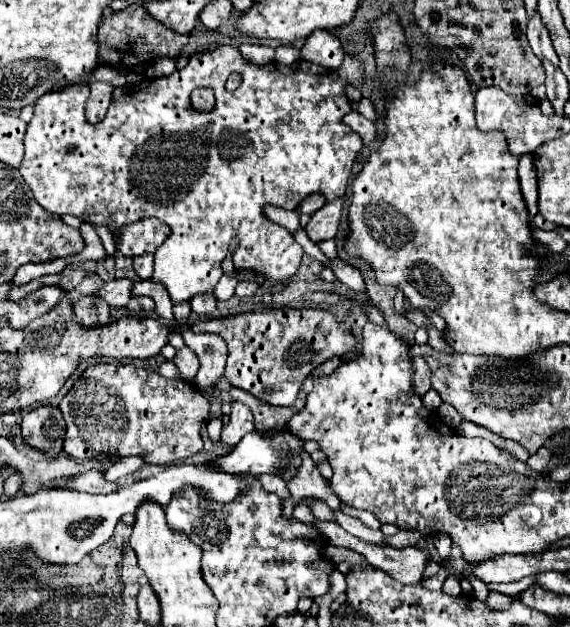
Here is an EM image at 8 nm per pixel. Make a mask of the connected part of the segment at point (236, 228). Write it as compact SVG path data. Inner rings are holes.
M221 46L221 48L211 50L211 52L195 54L183 70L175 70L169 76L159 76L159 78L153 78L153 80L147 80L147 82L141 80L141 82L129 84L125 88L115 88L115 92L111 96L109 110L107 110L105 118L99 124L89 124L85 116L85 105L90 94L89 86L85 84L65 86L61 90L55 90L55 92L49 92L45 96L41 96L35 102L35 116L33 116L31 124L27 124L25 158L21 162L19 172L21 172L23 180L27 182L27 186L31 188L35 200L39 200L39 204L51 214L59 214L59 216L61 214L75 214L83 222L91 222L93 226L105 224L109 230L119 230L123 224L129 224L129 222L135 222L135 220L143 220L143 218L159 218L159 220L163 220L171 228L171 236L155 252L155 272L153 272L151 278L157 280L157 282L163 282L167 286L167 292L169 292L173 302L191 300L191 296L201 294L201 292L211 292L215 288L215 284L221 278L219 264L227 256L229 244L231 244L233 238L237 238L241 242L241 244L237 244L237 248L233 250L233 256L231 256L235 268L251 268L251 270L261 272L269 280L283 282L283 280L289 280L297 272L301 256L303 256L303 248L293 240L293 236L283 226L271 222L265 216L263 206L273 204L273 206L279 206L279 208L285 208L285 210L297 210L297 206L303 202L303 198L313 194L313 192L323 194L327 200L335 200L335 198L345 194L353 162L355 162L355 158L357 158L357 154L359 154L359 150L363 146L361 144L361 136L357 132L353 132L347 124L343 124L343 116L353 110L351 102L349 102L349 98L345 94L345 86L347 84L353 84L353 86L365 84L363 60L359 56L355 56L355 54L345 54L343 64L339 68L335 68L335 70L311 64L307 60L297 60L291 66L285 66L285 64L279 64L279 62L269 62L269 64L257 66L257 64L247 62L241 56L239 48ZM231 72L239 72L243 76L241 86L235 92L227 92L223 88ZM205 86L209 86L215 92L215 98L217 98L215 108L211 112L195 112L191 108L191 104L189 104L189 96L191 96L191 92L195 88L205 88ZM71 146L75 150L69 154L67 148L71 148Z

